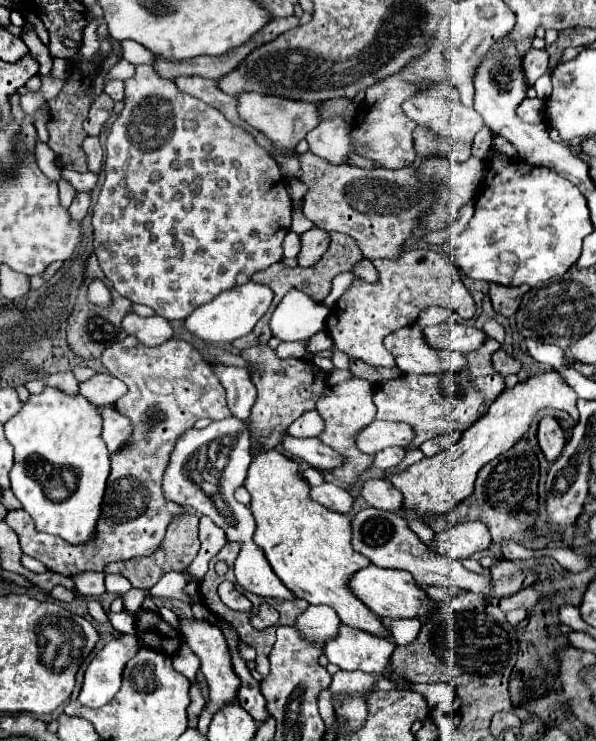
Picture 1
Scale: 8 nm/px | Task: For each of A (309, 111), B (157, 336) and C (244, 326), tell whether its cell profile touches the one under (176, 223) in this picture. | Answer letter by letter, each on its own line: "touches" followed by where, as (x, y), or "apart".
A: touches (269, 153)
B: touches (163, 317)
C: touches (215, 296)

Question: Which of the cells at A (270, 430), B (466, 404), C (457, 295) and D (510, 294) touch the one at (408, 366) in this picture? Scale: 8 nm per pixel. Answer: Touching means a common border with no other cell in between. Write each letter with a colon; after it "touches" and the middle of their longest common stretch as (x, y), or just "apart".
A: apart
B: touches (442, 373)
C: touches (388, 335)
D: apart

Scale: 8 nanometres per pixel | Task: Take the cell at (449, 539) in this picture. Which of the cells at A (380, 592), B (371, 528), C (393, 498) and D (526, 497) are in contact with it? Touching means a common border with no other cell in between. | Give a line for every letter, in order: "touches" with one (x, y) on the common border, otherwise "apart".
A: apart
B: touches (441, 554)
C: apart
D: touches (479, 521)

